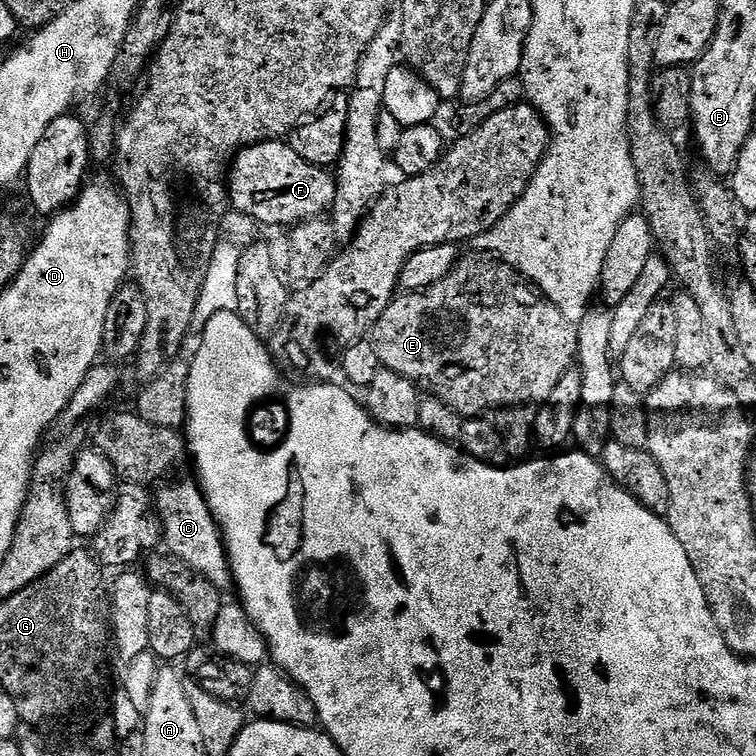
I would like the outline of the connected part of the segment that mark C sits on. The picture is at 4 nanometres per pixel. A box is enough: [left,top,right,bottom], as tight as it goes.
[154,482,233,590]

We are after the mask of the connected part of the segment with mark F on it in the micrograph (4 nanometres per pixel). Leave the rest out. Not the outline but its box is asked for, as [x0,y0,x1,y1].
[226,140,336,226]

